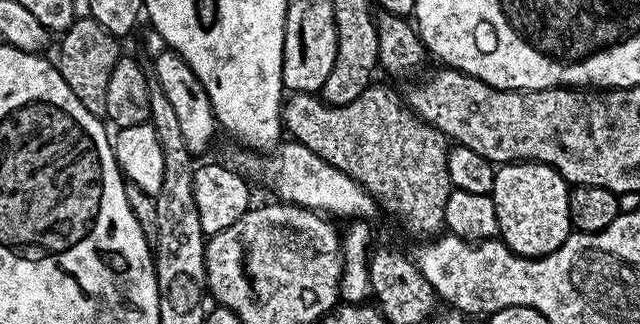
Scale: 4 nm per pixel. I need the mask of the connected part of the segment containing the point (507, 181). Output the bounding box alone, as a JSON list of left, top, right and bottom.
[491,162,573,258]

